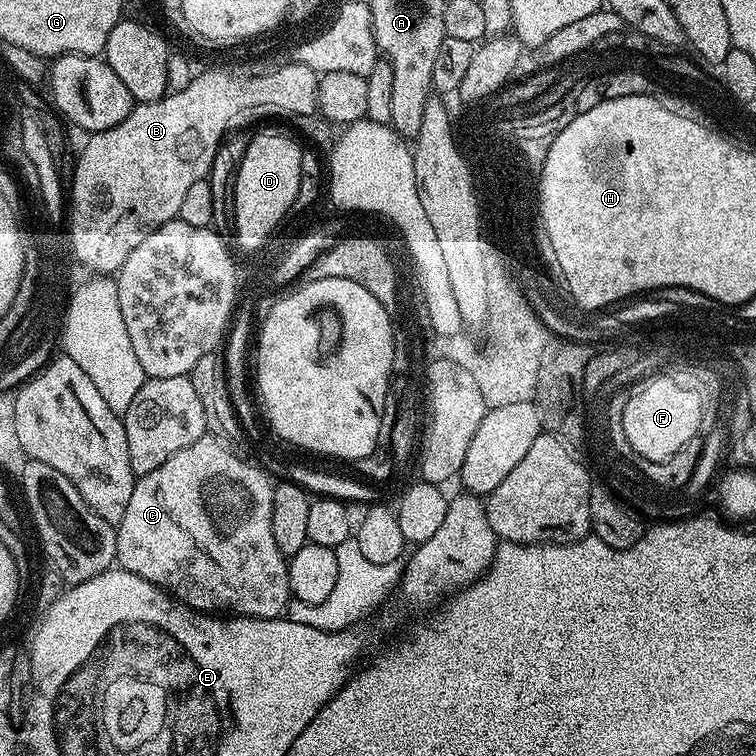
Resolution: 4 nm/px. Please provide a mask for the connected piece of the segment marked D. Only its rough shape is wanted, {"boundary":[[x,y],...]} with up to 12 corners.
{"boundary":[[260,132],[234,172],[234,240],[258,251],[292,212],[304,151]]}

